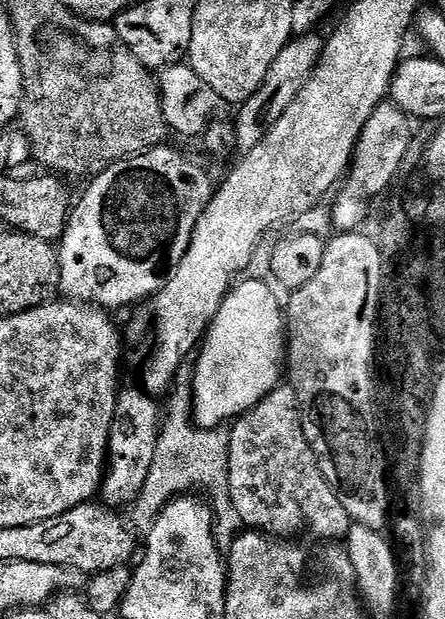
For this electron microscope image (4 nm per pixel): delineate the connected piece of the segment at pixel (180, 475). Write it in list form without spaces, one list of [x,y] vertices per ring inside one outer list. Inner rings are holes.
[[[185,360],[170,390],[170,406],[161,423],[158,443],[154,448],[154,459],[146,476],[142,491],[136,496],[129,514],[126,515],[128,529],[133,535],[146,534],[152,528],[156,516],[175,494],[191,491],[192,484],[206,492],[209,507],[213,512],[213,532],[216,543],[227,548],[243,529],[241,516],[234,508],[229,490],[229,438],[219,429],[201,428],[193,422],[194,401],[192,388],[195,380],[195,363]]]

